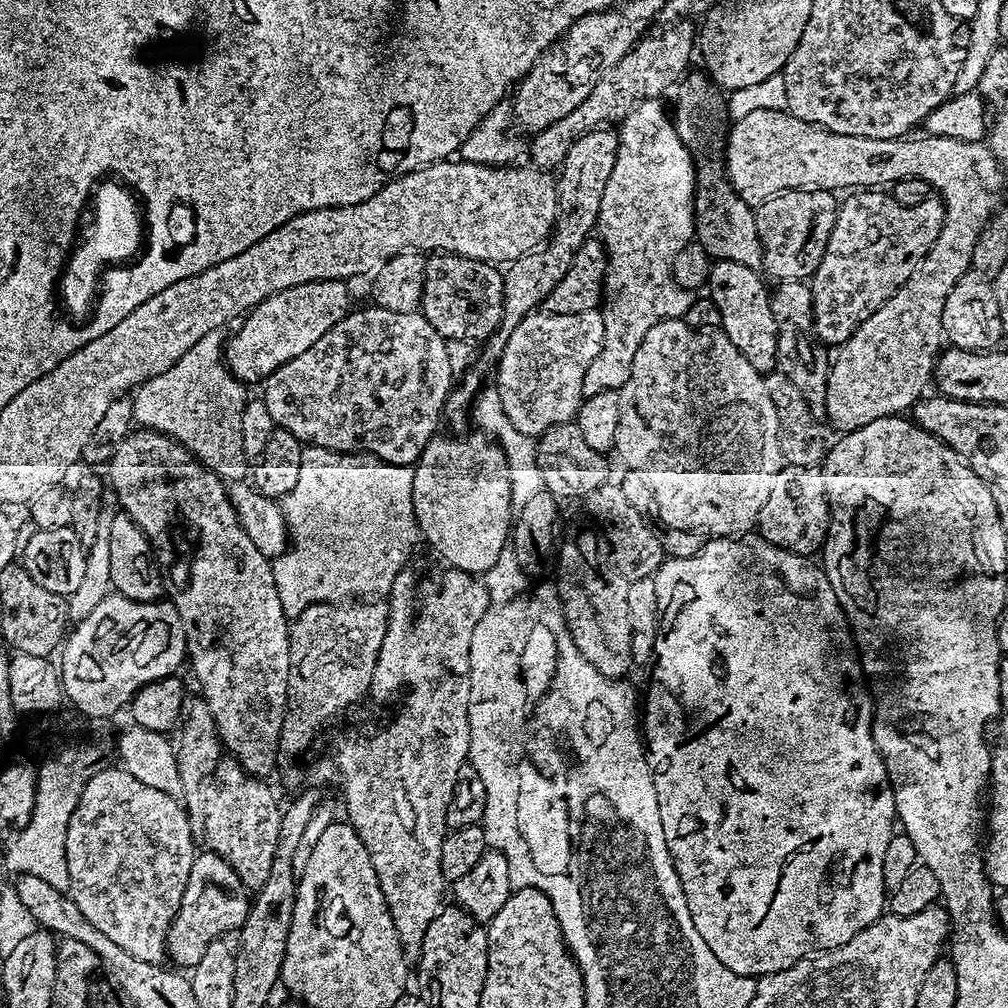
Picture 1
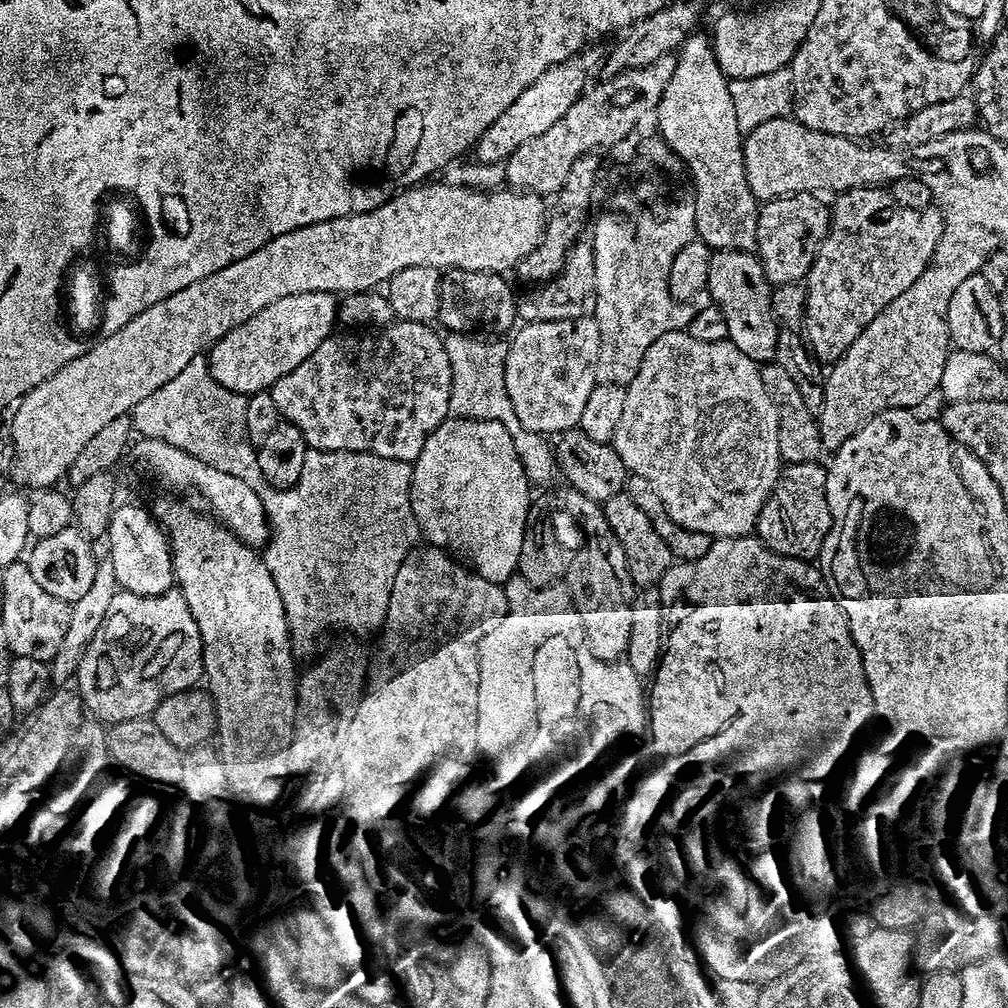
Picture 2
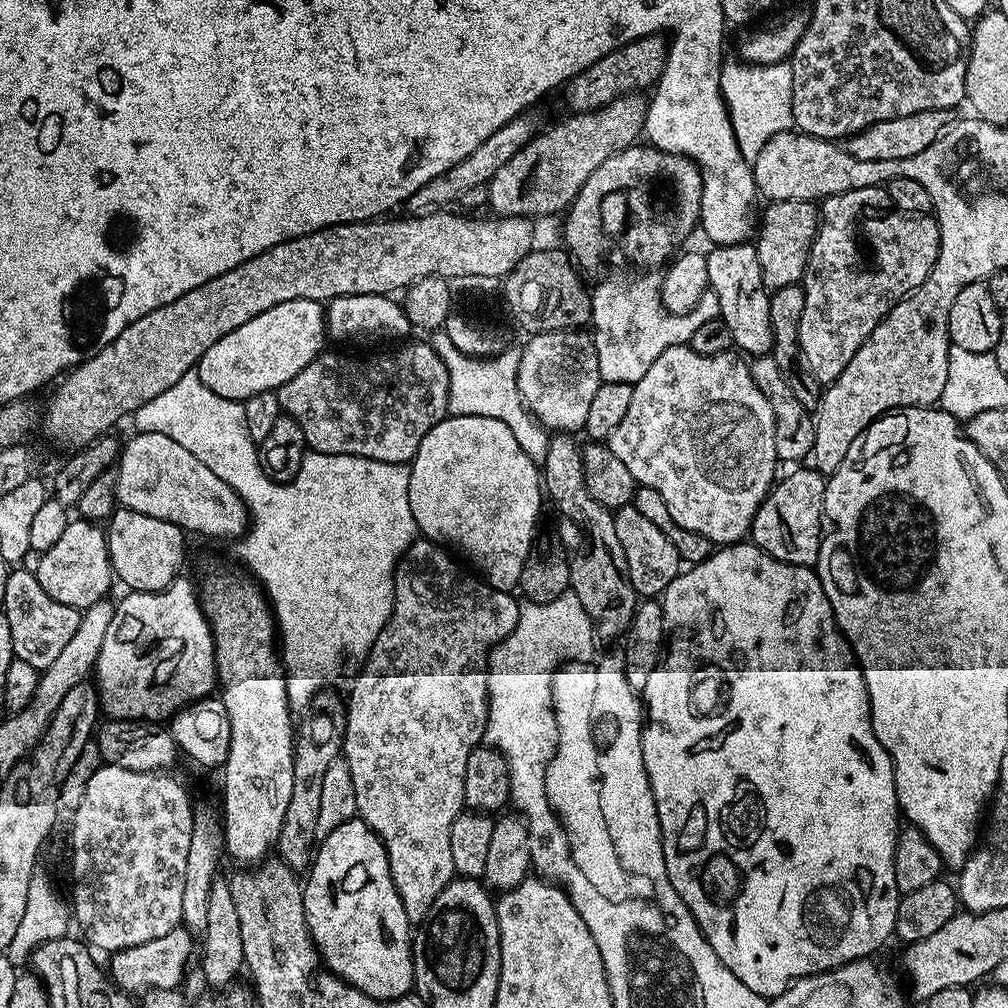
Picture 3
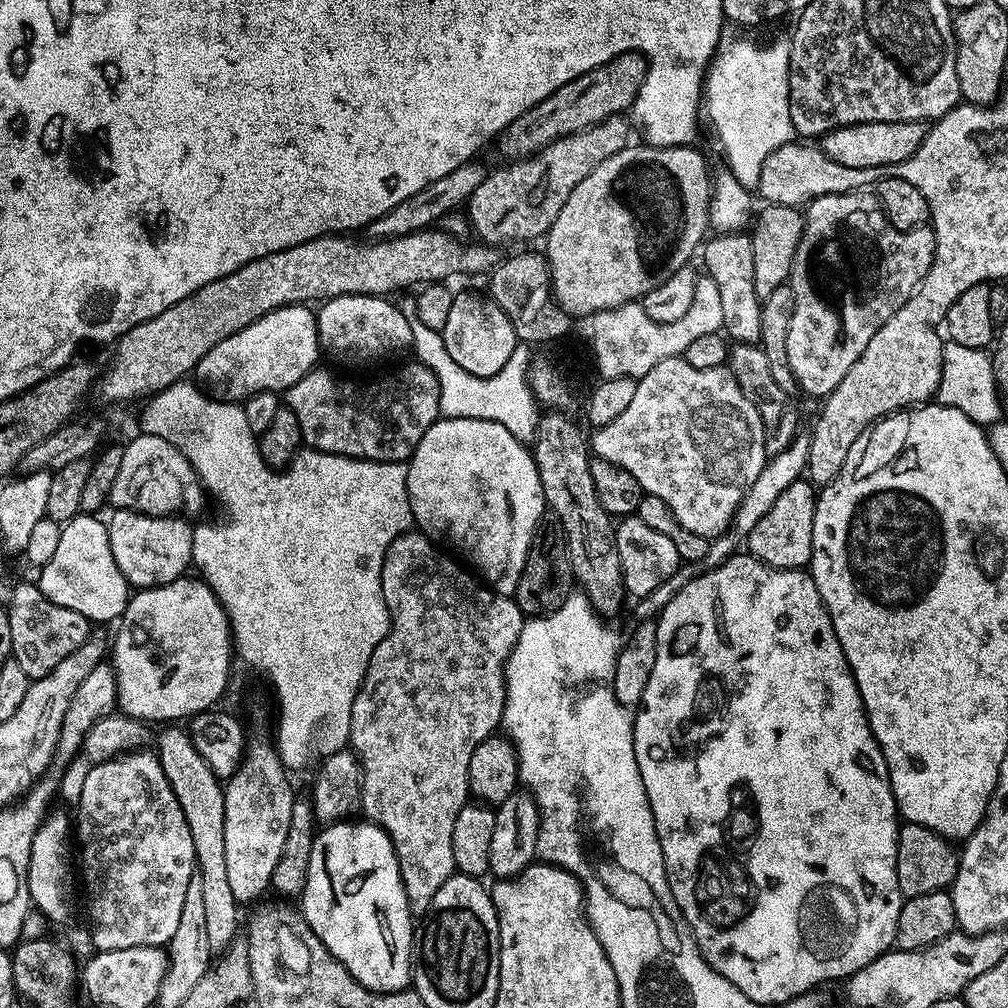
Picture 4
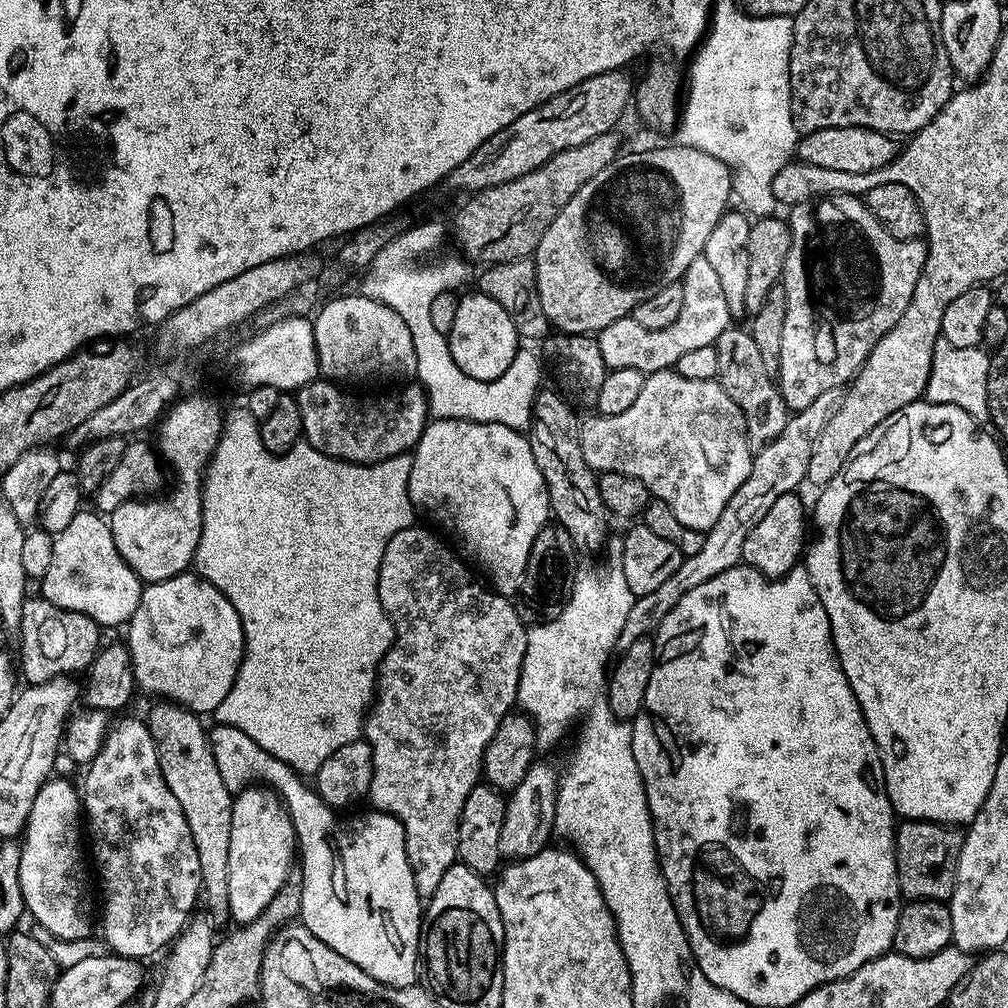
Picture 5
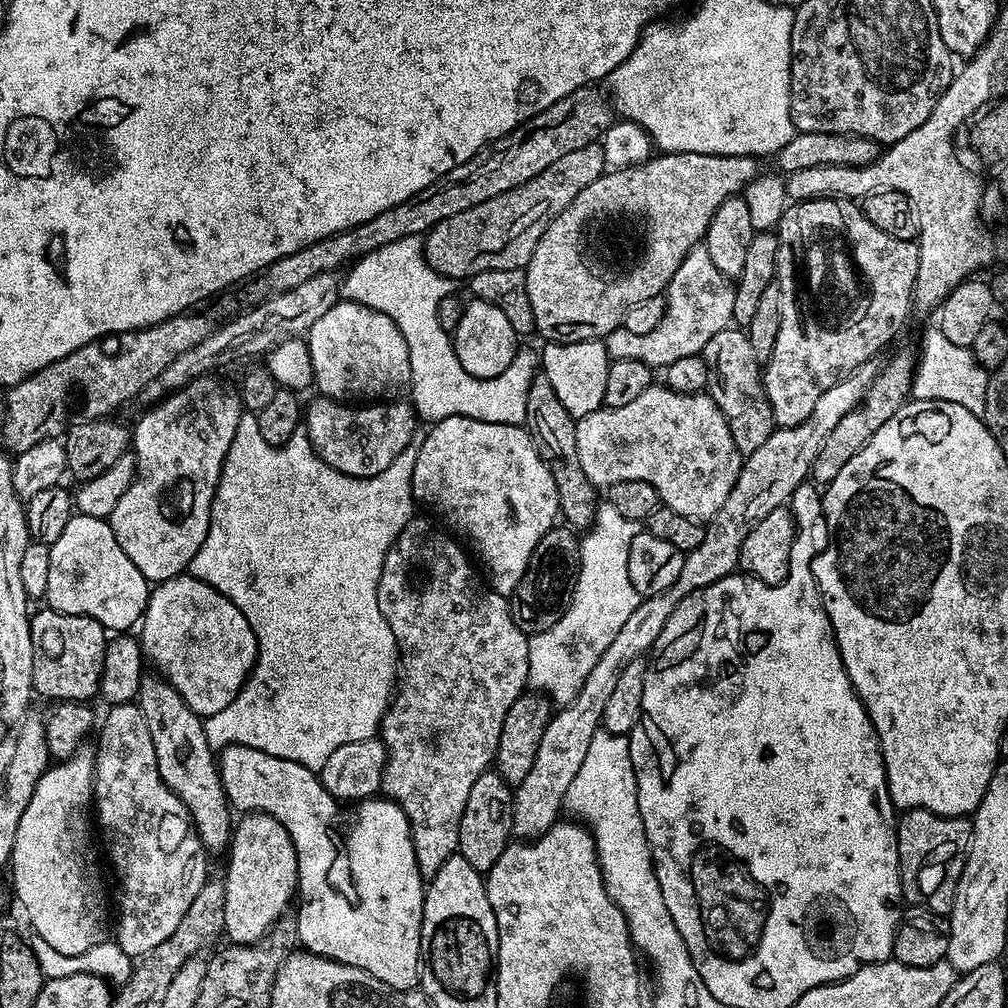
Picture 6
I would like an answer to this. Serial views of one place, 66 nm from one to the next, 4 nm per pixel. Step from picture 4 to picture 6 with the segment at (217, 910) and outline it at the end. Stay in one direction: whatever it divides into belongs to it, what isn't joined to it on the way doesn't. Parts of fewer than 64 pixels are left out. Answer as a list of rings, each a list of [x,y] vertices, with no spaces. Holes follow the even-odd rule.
[[[145,674],[140,683],[138,703],[142,710],[142,718],[146,718],[146,727],[150,729],[150,738],[154,742],[154,758],[158,762],[158,774],[162,774],[162,782],[170,786],[170,790],[186,806],[186,810],[192,819],[192,827],[195,828],[198,838],[202,842],[204,851],[209,854],[227,853],[232,843],[232,830],[234,827],[234,809],[228,803],[228,795],[220,781],[220,770],[214,749],[208,745],[208,739],[204,733],[203,719],[170,686],[170,682],[159,674]]]

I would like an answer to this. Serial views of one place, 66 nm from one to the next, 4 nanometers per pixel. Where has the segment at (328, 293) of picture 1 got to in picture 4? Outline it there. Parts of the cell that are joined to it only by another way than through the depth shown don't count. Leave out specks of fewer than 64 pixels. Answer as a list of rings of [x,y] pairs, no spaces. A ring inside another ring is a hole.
[[[288,304],[286,307],[276,308],[262,318],[244,327],[240,332],[235,332],[229,338],[212,347],[203,355],[194,369],[194,376],[199,383],[211,386],[225,401],[240,402],[258,392],[284,392],[296,385],[306,373],[311,372],[317,365],[320,345],[318,338],[315,311],[304,304]]]

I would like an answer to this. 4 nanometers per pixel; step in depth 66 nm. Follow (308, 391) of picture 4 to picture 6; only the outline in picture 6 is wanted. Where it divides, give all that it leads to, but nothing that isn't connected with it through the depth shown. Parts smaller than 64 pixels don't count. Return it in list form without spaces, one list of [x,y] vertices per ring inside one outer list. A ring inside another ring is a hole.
[[[321,394],[316,398],[317,400],[312,400],[309,404],[307,401],[306,407],[303,409],[303,431],[308,433],[308,441],[312,444],[312,448],[320,460],[342,474],[376,476],[382,470],[386,470],[386,466],[390,466],[390,462],[394,462],[394,458],[398,458],[398,454],[402,454],[402,450],[406,450],[408,444],[413,443],[412,431],[415,430],[416,424],[418,425],[418,417],[416,409],[412,407],[411,403],[364,402],[368,404],[362,405],[361,408],[355,408],[355,403],[332,399]]]

